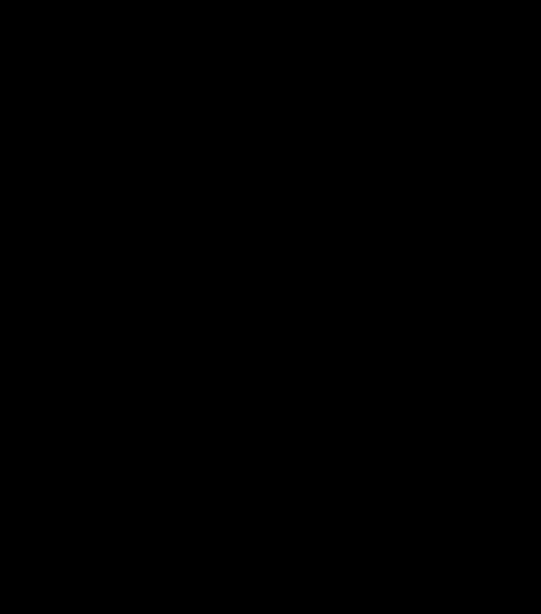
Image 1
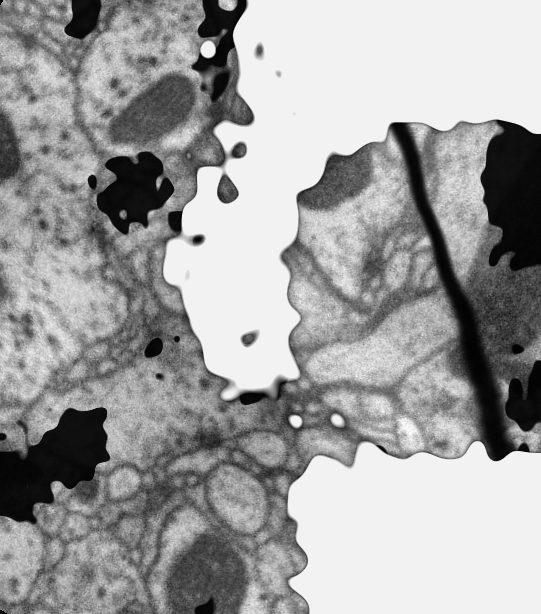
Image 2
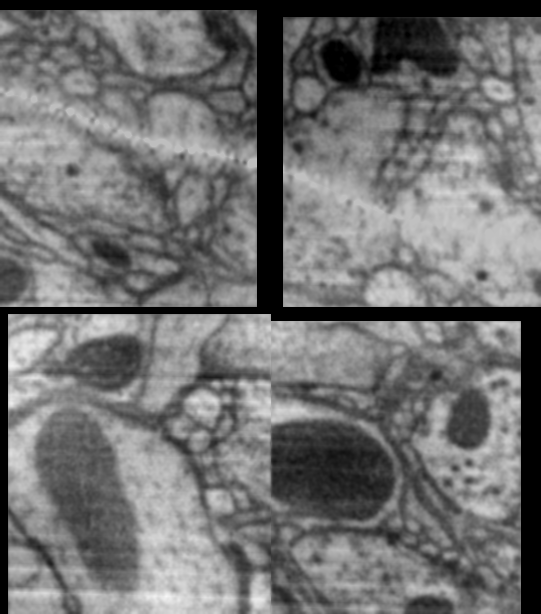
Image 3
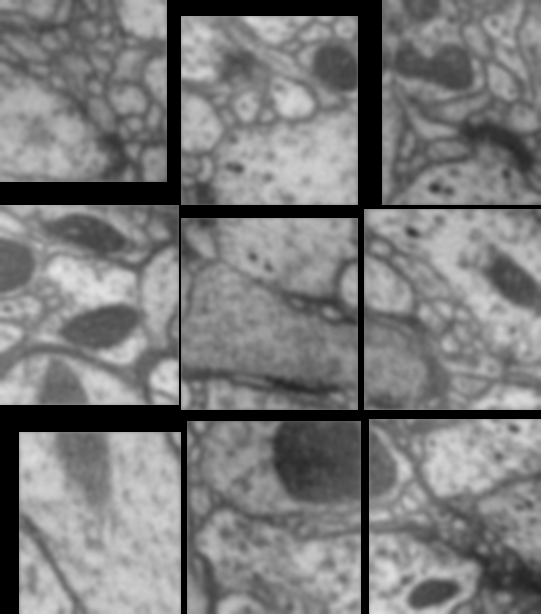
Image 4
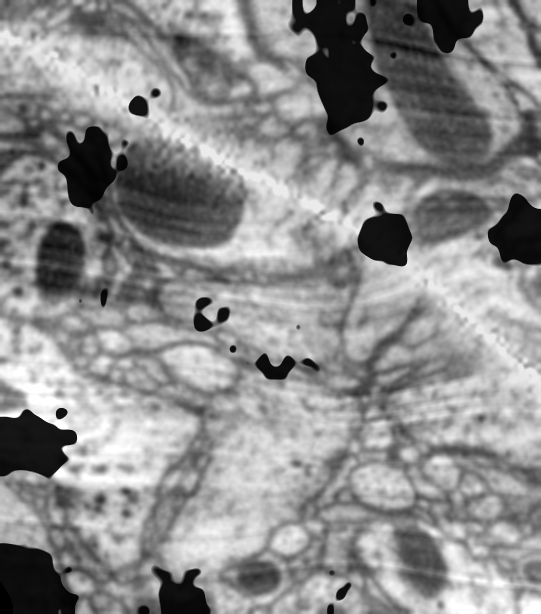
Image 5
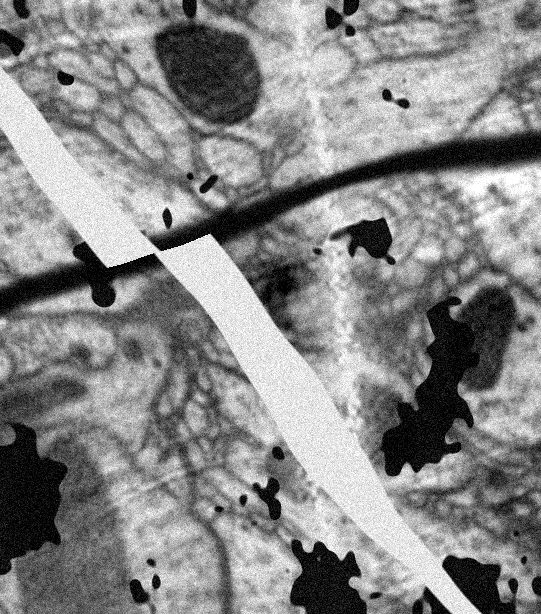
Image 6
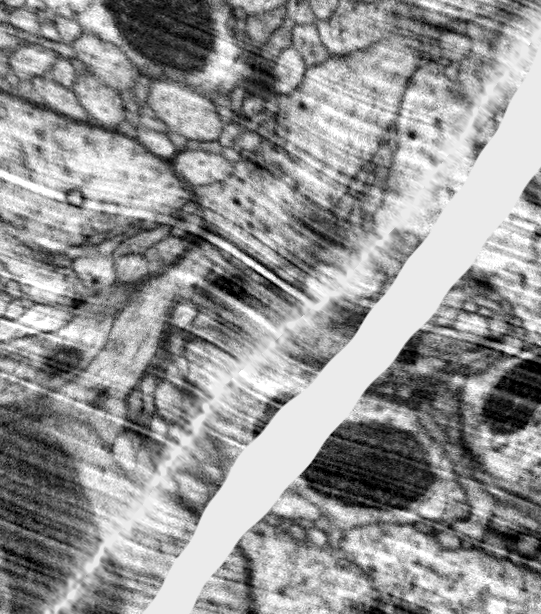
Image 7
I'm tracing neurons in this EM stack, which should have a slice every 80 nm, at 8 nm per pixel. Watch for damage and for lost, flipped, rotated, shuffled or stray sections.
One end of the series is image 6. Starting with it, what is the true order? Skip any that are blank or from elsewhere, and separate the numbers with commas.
6, 7, 2, 5, 3, 4

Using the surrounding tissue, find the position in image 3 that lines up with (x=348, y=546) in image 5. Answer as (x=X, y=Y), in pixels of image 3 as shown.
(x=231, y=61)

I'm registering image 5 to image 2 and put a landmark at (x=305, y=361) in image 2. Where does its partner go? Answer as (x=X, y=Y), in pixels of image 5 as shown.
(x=337, y=355)

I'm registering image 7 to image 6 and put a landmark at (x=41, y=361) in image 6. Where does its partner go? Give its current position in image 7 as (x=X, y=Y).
(x=22, y=374)

